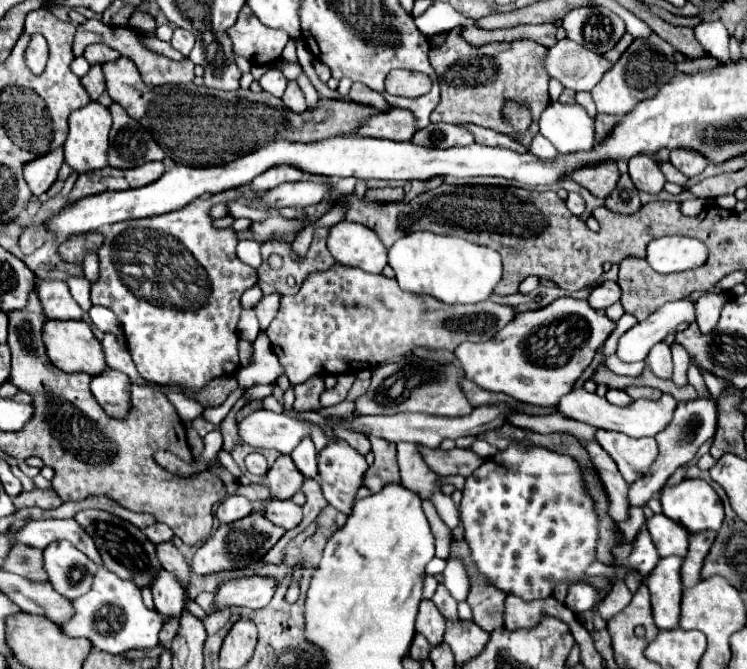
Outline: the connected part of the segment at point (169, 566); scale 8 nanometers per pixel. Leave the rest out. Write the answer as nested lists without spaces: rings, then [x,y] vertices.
[[[164,542],[156,546],[158,560],[162,562],[162,568],[166,572],[172,572],[176,578],[180,578],[180,584],[184,584],[184,600],[188,600],[188,582],[190,582],[190,566],[186,564],[184,556],[172,542]]]

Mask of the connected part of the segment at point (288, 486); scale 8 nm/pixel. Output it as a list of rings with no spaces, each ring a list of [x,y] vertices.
[[[280,456],[274,462],[274,466],[268,470],[266,482],[268,482],[266,486],[270,488],[270,498],[288,500],[300,490],[304,476],[296,470],[290,456]]]

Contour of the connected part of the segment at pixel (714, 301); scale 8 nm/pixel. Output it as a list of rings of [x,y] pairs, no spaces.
[[[706,292],[696,300],[698,326],[704,334],[708,334],[716,328],[718,318],[720,318],[720,310],[722,310],[724,302],[728,302],[728,300],[730,300],[728,294],[714,294],[714,292]]]

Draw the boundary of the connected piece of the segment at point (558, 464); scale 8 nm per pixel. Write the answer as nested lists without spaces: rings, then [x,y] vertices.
[[[510,444],[508,450],[504,452],[498,452],[494,458],[487,458],[484,461],[484,466],[474,471],[472,476],[466,478],[466,488],[464,488],[464,494],[462,494],[462,504],[460,504],[460,514],[462,514],[462,522],[464,522],[464,538],[472,550],[472,560],[476,562],[478,570],[492,582],[496,584],[500,590],[504,590],[506,594],[516,594],[524,600],[536,600],[536,598],[548,598],[554,590],[554,586],[558,582],[564,582],[564,580],[570,580],[570,582],[576,582],[584,576],[584,570],[596,560],[596,542],[598,542],[598,530],[596,530],[596,524],[598,524],[598,516],[594,512],[594,502],[592,498],[586,494],[584,490],[584,482],[582,482],[582,472],[580,472],[580,466],[574,458],[570,456],[560,456],[556,452],[550,452],[550,450],[544,450],[544,448],[538,448],[538,446],[532,446],[528,450],[524,450],[522,444]]]

